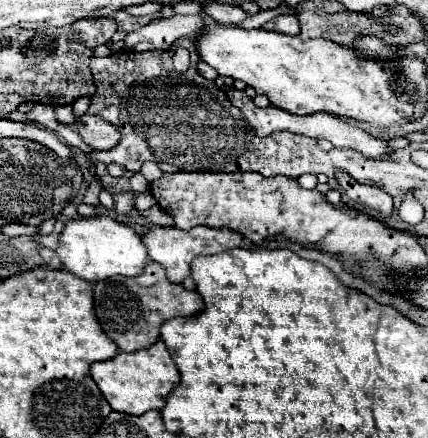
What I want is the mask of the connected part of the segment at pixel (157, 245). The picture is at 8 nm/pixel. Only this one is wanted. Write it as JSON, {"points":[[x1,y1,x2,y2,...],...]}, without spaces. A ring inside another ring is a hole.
{"points":[[154,226,148,228,142,234,142,242,146,246,148,256,162,264,166,270,166,278,170,282,182,282,186,276,190,276,190,262,200,254,218,254,228,248,236,248,242,244,242,234,230,230,230,228,206,228,196,226,192,230,178,230,176,226]]}

